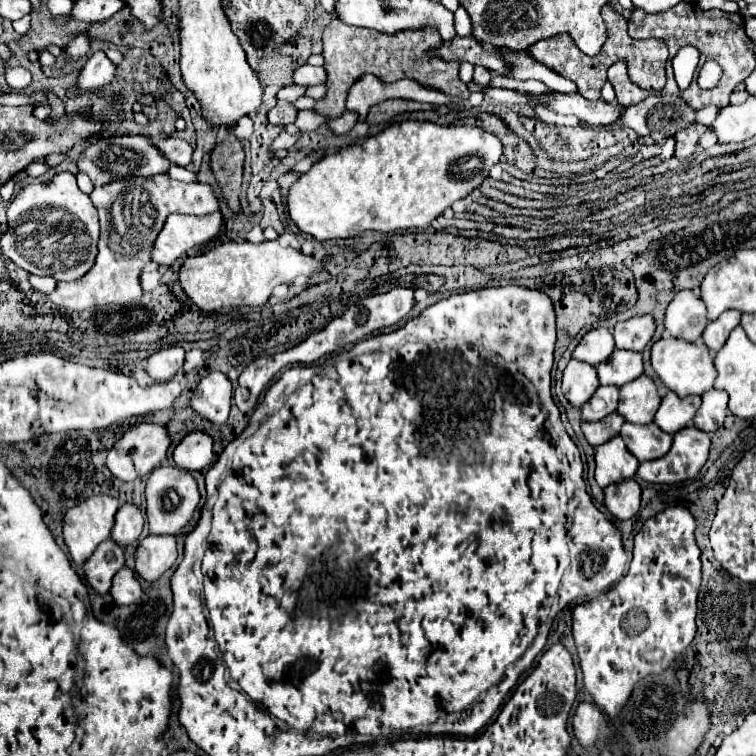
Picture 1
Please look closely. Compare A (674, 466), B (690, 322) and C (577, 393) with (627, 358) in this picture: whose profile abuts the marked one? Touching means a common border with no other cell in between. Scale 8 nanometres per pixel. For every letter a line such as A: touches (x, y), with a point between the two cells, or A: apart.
A: apart
B: apart
C: touches (597, 375)

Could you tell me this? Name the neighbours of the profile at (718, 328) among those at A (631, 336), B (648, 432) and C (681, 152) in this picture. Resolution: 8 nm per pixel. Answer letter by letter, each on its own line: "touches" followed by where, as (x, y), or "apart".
A: apart
B: apart
C: apart

